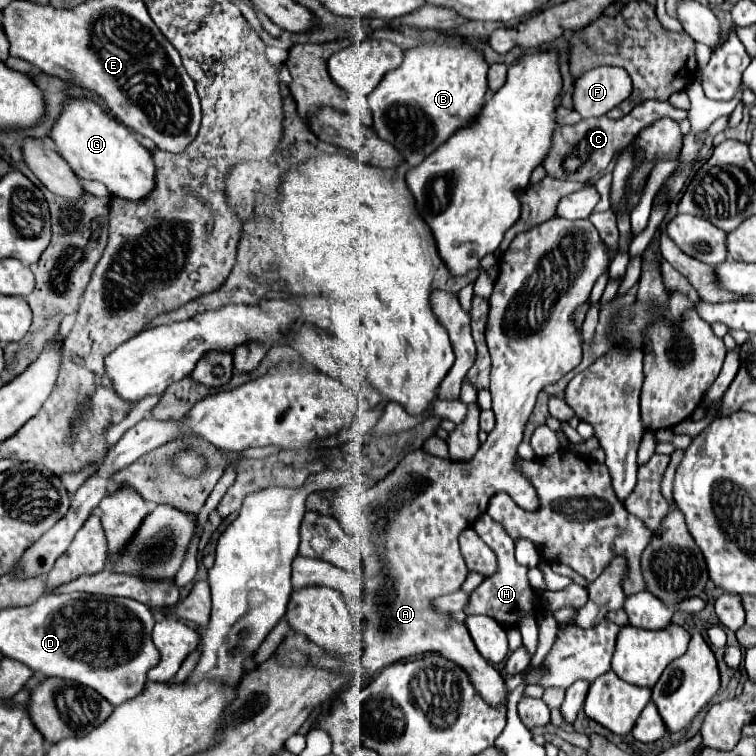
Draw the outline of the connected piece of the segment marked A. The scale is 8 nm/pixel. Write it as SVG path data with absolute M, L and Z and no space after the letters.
M553 217L543 225L535 225L535 229L519 233L511 241L505 255L501 255L499 277L489 297L489 321L485 331L487 347L493 359L491 397L497 425L489 433L487 441L479 447L477 455L471 461L449 461L433 457L425 451L413 451L395 467L395 471L391 471L383 481L375 483L359 497L359 511L363 513L361 555L365 555L365 599L359 601L359 609L351 615L353 619L357 613L363 615L363 621L357 627L363 631L365 651L359 659L349 655L341 657L343 661L359 663L371 673L379 673L399 659L437 653L459 665L467 677L471 677L471 685L475 685L477 693L483 697L483 701L487 701L487 705L497 707L507 703L505 681L501 679L499 671L475 649L467 627L443 619L443 615L433 611L429 605L435 597L457 591L465 581L469 571L457 547L457 537L465 527L471 527L473 521L487 511L489 499L499 491L511 495L515 501L523 499L523 473L517 467L517 447L523 441L525 423L534 409L537 393L545 385L559 381L565 373L581 363L581 337L571 323L571 315L575 307L589 297L597 277L609 269L607 251L595 227L589 227L585 239L591 241L581 241L581 221Z

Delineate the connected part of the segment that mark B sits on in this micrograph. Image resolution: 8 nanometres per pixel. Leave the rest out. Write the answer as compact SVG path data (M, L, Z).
M433 43L433 45L423 45L407 51L401 67L389 71L381 81L379 89L375 89L369 95L369 109L373 115L375 133L405 155L409 153L419 153L423 157L431 155L455 131L463 129L463 125L471 125L479 109L485 105L487 69L489 65L485 63L483 51L477 49L477 45L463 43L459 47L453 47L447 43Z

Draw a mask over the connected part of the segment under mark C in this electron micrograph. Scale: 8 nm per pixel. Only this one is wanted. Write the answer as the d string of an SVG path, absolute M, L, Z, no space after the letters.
M641 101L629 115L625 115L617 121L603 115L603 117L583 119L577 125L557 127L555 137L551 141L551 153L547 153L547 157L543 159L543 167L545 167L547 175L551 175L551 177L587 183L589 179L603 173L609 167L609 163L613 161L613 157L617 157L625 149L633 147L641 129L653 125L657 119L663 119L663 117L671 117L673 121L681 123L687 117L687 113L681 109L675 109L671 103Z

